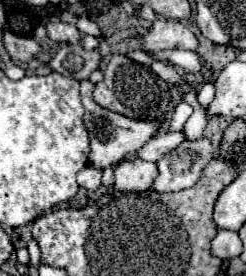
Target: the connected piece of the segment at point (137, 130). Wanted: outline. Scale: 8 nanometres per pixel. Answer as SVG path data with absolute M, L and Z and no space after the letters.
M81 80L81 102L85 106L85 128L89 132L89 142L91 142L91 150L89 150L89 162L95 168L109 168L111 164L121 162L127 154L135 154L149 138L153 138L153 134L157 132L157 122L147 122L147 120L131 120L127 116L115 114L111 110L101 108L95 100L93 100L93 84L89 80Z

